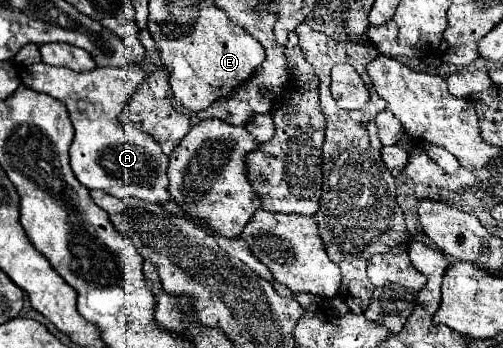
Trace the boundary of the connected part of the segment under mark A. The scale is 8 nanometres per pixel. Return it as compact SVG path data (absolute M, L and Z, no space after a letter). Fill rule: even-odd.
M39 62L25 66L21 70L21 78L27 88L65 102L75 128L69 148L71 168L85 188L105 190L121 200L139 198L151 204L165 204L173 200L167 178L169 156L163 154L153 136L139 130L135 124L121 124L121 114L129 98L145 80L145 70L141 66L107 66L91 72L75 72Z

